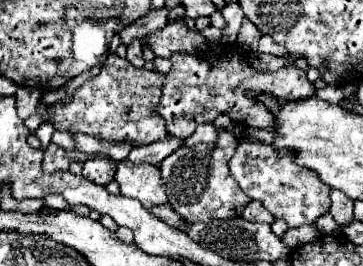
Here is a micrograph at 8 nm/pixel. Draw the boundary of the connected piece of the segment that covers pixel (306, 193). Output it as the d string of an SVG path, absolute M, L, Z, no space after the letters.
M246 138L240 140L236 154L230 160L230 174L240 184L240 188L252 200L260 200L268 212L276 218L282 218L288 226L302 226L314 224L322 214L330 208L330 188L320 182L314 172L300 168L292 160L292 152L276 152L272 146L260 142L248 142Z

